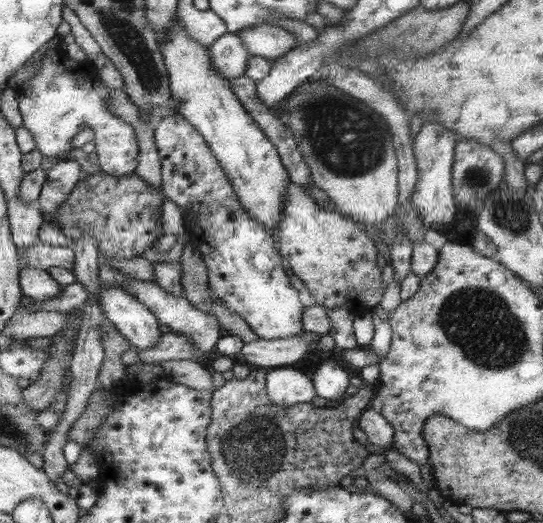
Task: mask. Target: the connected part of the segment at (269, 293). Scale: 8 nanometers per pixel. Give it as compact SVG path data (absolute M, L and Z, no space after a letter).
M173 114L159 122L154 129L154 140L162 159L162 191L183 212L190 235L189 243L200 251L207 266L208 287L214 297L222 299L225 307L238 313L261 339L293 338L302 334L305 331L302 323L305 309L299 301L299 291L291 285L291 279L285 273L271 231L258 219L252 218L250 212L239 203L230 176L198 128L181 114Z

